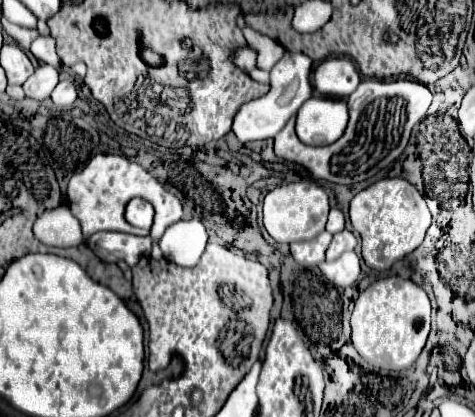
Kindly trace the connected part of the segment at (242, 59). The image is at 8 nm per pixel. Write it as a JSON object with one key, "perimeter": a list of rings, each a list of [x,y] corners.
{"perimeter":[[[243,45],[243,47],[237,47],[231,55],[231,61],[235,63],[235,67],[239,67],[241,71],[245,73],[251,73],[255,69],[255,63],[257,63],[257,51],[251,47],[251,45]]]}

